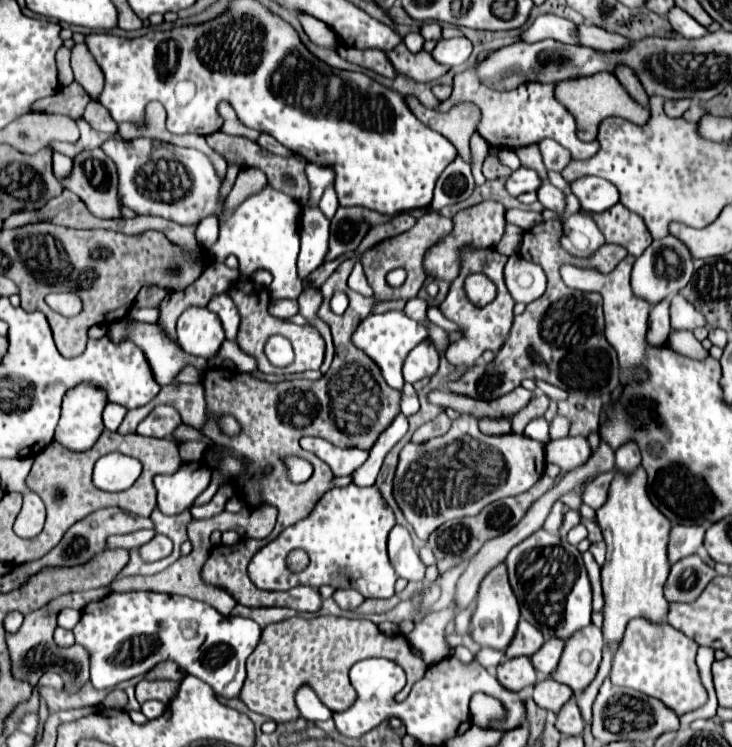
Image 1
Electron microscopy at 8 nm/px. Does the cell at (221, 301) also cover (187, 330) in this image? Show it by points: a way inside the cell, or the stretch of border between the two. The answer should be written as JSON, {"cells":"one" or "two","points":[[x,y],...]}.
{"cells":"two","points":[[208,307],[209,311],[215,312],[218,315],[218,318],[220,318],[225,332],[225,339]]}

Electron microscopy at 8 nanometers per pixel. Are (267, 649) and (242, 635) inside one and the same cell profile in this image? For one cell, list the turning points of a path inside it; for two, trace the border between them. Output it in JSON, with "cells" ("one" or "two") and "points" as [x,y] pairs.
{"cells":"two","points":[[238,697],[247,676],[247,670],[245,667],[247,659],[250,657],[250,654],[254,652],[256,646],[260,643],[260,638],[263,629]]}

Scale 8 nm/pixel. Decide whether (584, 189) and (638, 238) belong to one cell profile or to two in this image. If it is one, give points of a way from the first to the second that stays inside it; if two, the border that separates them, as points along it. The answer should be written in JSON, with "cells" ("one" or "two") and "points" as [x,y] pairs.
{"cells":"two","points":[[592,214],[600,215],[602,212],[607,212],[608,210],[610,210],[610,208],[613,208],[616,204],[620,203]]}

